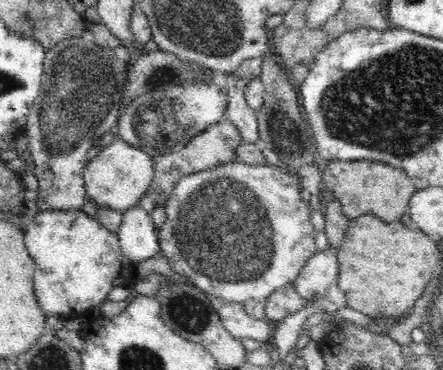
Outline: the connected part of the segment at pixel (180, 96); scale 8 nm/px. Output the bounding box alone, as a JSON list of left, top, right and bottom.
[115,82,228,159]

